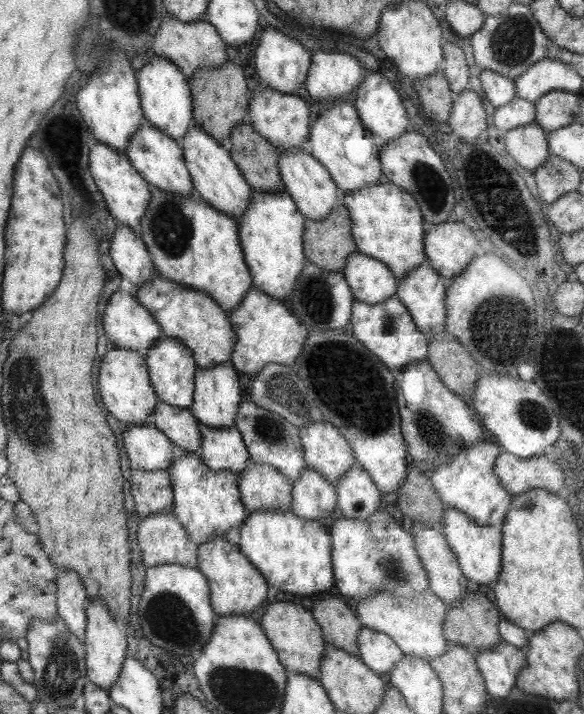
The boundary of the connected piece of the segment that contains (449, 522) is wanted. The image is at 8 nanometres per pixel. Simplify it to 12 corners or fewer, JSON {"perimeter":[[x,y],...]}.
{"perimeter":[[443,511],[441,533],[467,580],[502,574],[502,530]]}

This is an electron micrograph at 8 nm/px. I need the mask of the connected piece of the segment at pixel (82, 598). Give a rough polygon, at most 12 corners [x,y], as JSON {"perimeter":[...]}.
{"perimeter":[[60,569],[56,614],[84,637],[89,599],[79,576]]}

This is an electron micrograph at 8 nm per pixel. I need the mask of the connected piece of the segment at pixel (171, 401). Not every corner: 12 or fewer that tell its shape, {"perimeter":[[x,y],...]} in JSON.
{"perimeter":[[162,336],[144,352],[162,403],[189,409],[197,365],[190,349]]}

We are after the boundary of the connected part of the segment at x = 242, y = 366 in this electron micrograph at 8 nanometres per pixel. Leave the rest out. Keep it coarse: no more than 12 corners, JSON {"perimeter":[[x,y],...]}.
{"perimeter":[[251,286],[226,312],[230,363],[257,375],[294,365],[305,326],[283,302]]}

